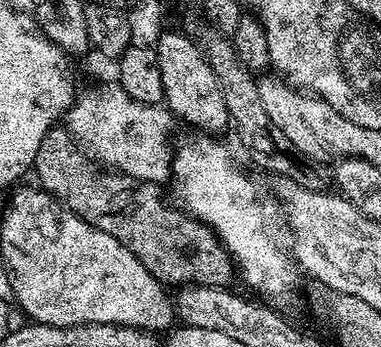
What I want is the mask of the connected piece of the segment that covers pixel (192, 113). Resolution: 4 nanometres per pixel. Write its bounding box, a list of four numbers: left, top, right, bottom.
[155,31,230,135]

